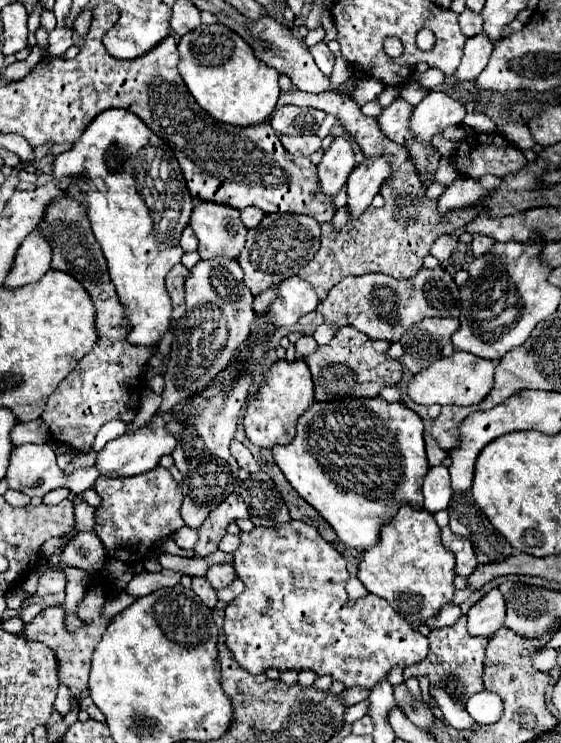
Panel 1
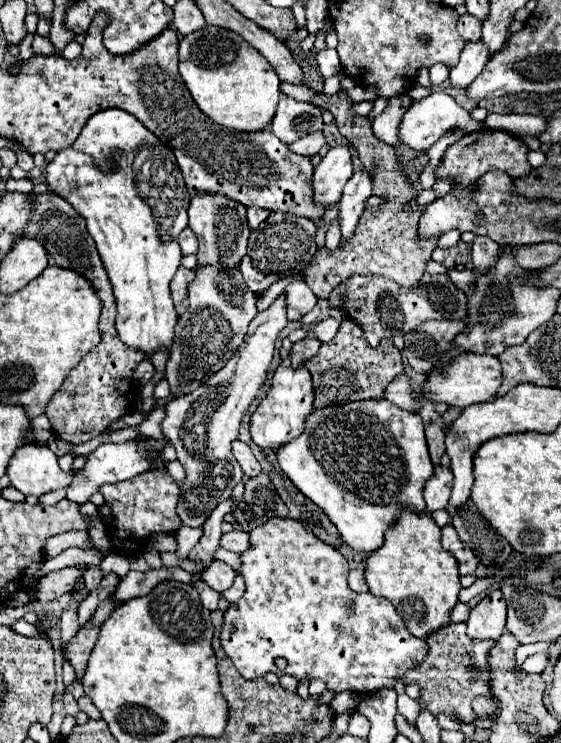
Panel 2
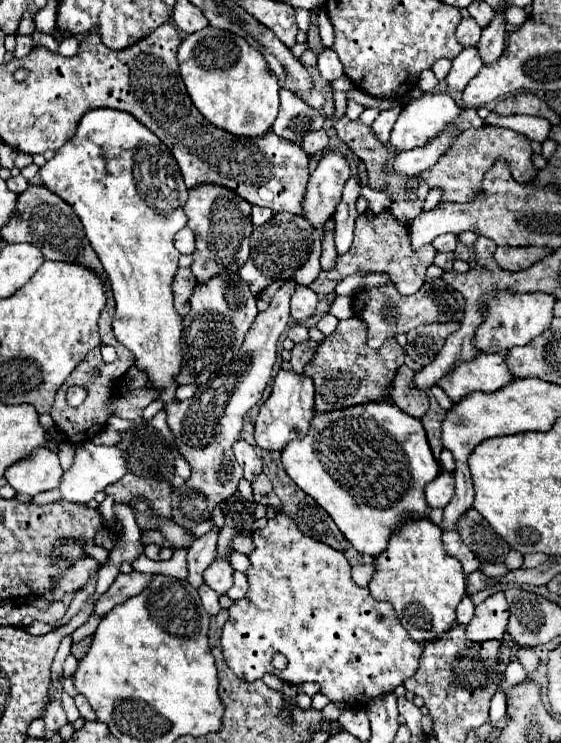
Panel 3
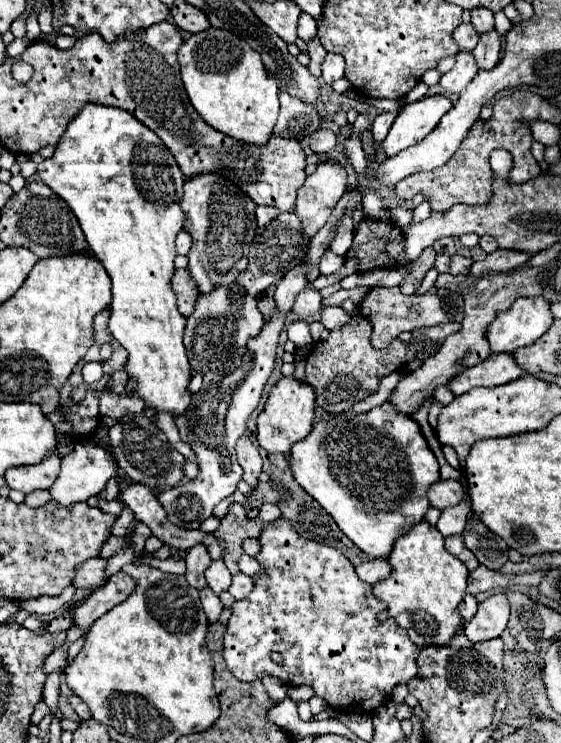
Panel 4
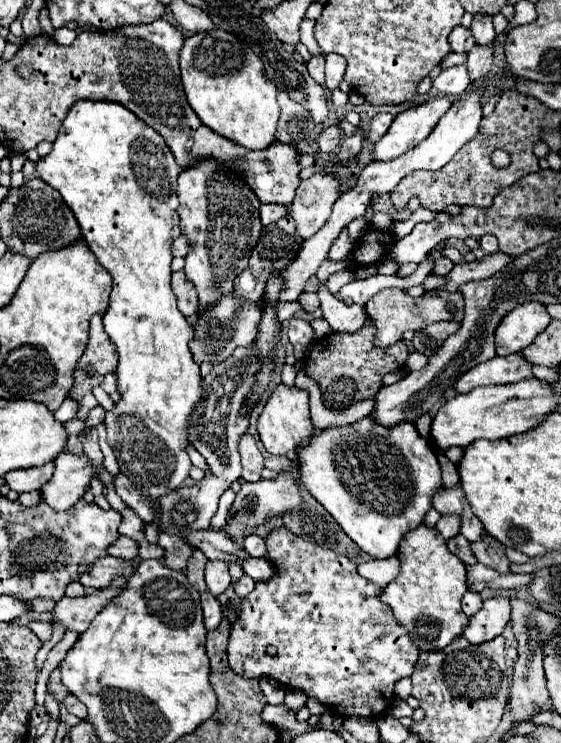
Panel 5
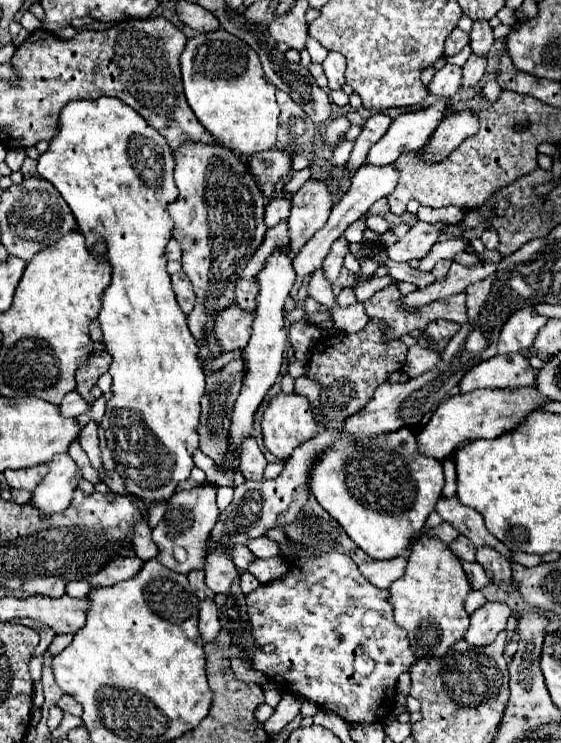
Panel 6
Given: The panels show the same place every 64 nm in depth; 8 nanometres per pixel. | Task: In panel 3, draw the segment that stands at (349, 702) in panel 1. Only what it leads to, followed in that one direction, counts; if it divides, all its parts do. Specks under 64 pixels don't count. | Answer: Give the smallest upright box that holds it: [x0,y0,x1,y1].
[322,702,346,721]

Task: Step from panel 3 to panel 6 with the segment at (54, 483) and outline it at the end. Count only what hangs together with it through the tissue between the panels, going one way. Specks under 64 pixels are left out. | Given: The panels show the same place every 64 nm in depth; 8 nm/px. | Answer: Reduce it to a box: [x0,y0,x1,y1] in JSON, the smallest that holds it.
[4,466,48,490]

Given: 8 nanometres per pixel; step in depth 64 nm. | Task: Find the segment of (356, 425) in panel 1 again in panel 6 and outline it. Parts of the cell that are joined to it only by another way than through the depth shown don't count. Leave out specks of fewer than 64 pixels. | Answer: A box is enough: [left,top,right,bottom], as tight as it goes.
[310,426,442,560]

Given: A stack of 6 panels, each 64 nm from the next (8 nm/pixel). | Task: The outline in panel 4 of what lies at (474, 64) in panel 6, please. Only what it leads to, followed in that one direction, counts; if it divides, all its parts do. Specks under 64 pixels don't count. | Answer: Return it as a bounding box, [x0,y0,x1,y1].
[472,30,502,70]

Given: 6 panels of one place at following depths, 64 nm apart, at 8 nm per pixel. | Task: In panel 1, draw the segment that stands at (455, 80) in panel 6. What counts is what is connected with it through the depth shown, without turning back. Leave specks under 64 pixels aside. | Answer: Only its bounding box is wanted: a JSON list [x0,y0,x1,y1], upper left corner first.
[456,32,492,80]

